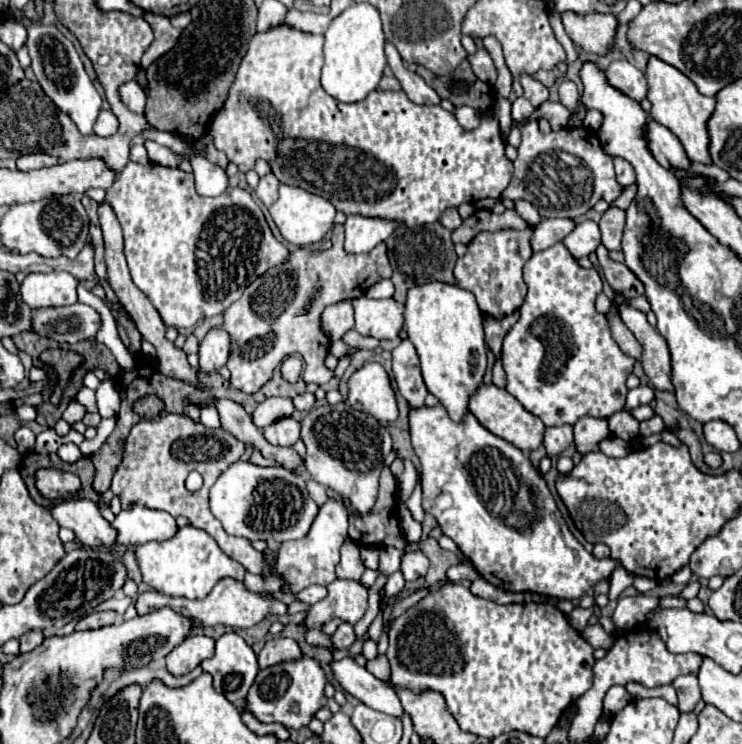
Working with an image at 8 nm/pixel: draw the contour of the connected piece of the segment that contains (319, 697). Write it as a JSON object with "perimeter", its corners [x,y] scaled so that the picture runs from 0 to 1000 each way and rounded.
{"perimeter":[[[406,882],[403,887],[379,890],[349,901],[344,919],[333,933],[330,952],[349,968],[349,970],[376,970],[387,978],[408,978],[414,976],[425,957],[435,946],[435,927],[441,922],[441,909],[430,887],[419,882]]]}

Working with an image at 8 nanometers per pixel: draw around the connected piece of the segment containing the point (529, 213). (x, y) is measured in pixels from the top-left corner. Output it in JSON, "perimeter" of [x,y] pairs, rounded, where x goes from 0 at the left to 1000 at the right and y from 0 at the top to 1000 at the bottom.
{"perimeter":[[[691,269],[691,274],[694,274],[694,285],[697,285],[713,304],[718,304],[718,298],[726,298],[726,296],[729,296],[729,290],[724,288],[724,282],[718,282],[718,277],[713,277],[713,272],[708,272],[708,269]]]}

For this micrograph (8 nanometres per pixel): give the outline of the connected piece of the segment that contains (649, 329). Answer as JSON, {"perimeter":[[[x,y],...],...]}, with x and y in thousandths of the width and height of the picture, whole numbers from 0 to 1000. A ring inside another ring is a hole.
{"perimeter":[[[832,395],[826,406],[832,406],[832,414],[837,417],[837,427],[842,438],[856,449],[856,454],[867,465],[864,489],[867,489],[869,503],[877,511],[877,519],[885,524],[910,527],[907,513],[904,513],[904,481],[902,481],[902,468],[899,468],[896,454],[872,433],[867,419],[850,411],[842,411],[840,403],[842,401]]]}

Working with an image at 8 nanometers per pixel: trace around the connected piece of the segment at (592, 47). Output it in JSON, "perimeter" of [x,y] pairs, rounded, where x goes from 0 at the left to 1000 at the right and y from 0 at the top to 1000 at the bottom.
{"perimeter":[[[756,19],[764,48],[772,59],[796,73],[818,73],[826,62],[826,48],[832,43],[832,30],[826,19]]]}

